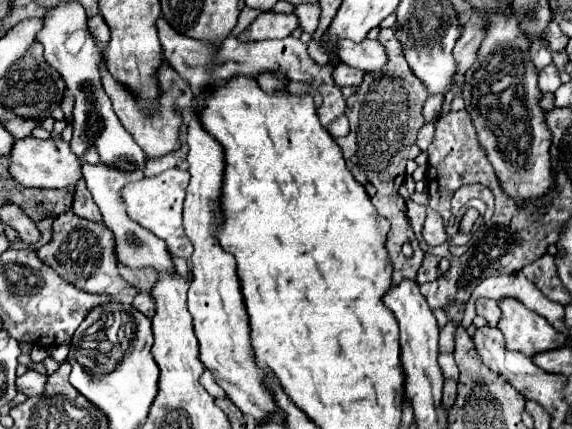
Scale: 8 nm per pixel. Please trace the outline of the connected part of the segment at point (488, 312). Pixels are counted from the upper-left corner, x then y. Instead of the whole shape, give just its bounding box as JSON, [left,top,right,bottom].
[476,298,500,326]

